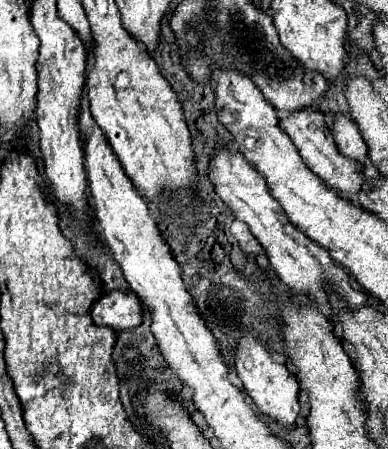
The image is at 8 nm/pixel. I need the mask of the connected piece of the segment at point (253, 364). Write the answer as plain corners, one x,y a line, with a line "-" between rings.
242,332
240,336
238,352
236,352
236,370
238,370
238,378
244,384
246,394
252,398
252,404
256,410
260,410
260,414
270,416
284,428
296,426
296,418
300,412
298,384
290,374
290,370
282,362
274,360
270,350
264,344
260,344
250,332

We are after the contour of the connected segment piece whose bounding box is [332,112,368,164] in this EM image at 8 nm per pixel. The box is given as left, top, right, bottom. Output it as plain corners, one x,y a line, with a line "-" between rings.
342,112
334,114
334,126
332,126
332,136
338,144
338,150
344,156
350,156
352,160
358,160
360,164
366,162
366,144
362,140
362,134
358,132
358,126

